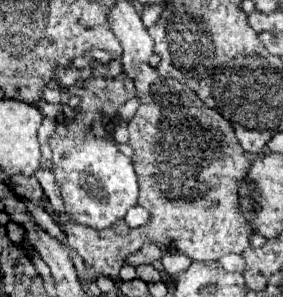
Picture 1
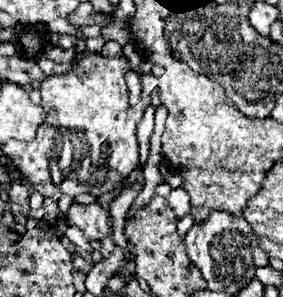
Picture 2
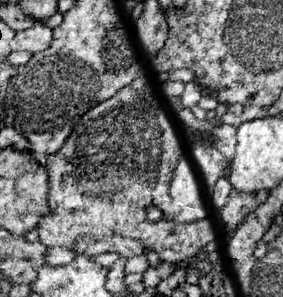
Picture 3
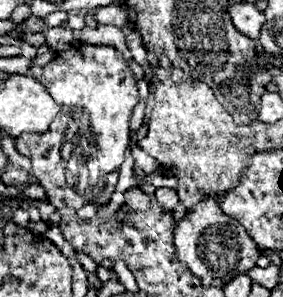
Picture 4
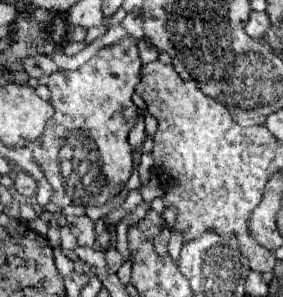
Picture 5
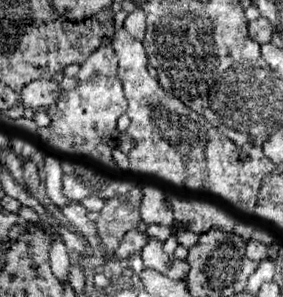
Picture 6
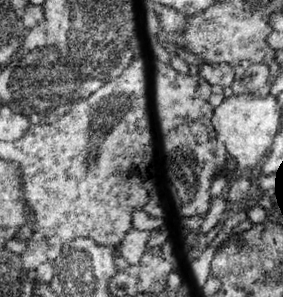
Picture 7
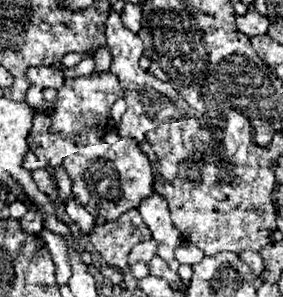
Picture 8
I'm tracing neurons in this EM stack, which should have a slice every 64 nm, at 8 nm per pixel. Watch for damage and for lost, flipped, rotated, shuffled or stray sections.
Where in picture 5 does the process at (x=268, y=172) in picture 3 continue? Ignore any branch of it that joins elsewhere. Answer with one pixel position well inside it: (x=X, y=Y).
(x=16, y=114)

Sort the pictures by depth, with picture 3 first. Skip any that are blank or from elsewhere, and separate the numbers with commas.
3, 1, 8, 6, 7, 5, 2, 4

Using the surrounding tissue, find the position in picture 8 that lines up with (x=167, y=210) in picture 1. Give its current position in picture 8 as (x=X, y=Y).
(x=180, y=205)

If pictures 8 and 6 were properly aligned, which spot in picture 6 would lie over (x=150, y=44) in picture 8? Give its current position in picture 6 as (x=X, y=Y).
(x=155, y=56)

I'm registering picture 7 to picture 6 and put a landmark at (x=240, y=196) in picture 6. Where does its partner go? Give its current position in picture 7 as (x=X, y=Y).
(x=44, y=175)

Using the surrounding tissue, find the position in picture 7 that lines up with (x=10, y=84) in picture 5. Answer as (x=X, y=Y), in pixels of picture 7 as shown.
(x=253, y=89)

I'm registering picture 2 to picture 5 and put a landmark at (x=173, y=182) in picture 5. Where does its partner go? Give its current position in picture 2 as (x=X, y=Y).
(x=180, y=173)

